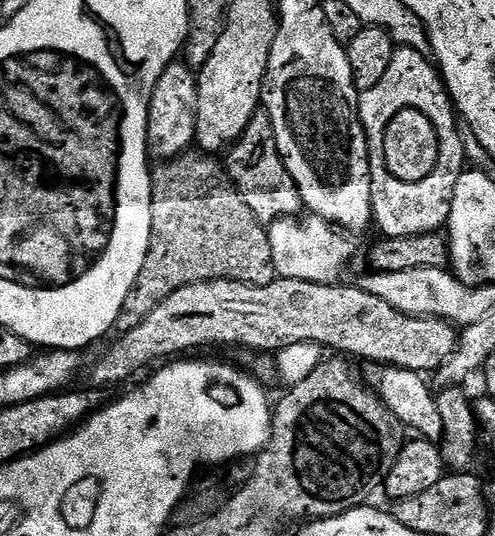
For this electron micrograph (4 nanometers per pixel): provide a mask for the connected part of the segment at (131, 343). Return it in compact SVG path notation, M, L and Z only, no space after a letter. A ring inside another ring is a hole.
M275 278L268 286L252 286L235 280L205 280L168 294L140 326L121 333L111 346L90 368L90 380L95 389L106 390L109 384L118 384L129 376L145 370L149 364L169 361L190 354L193 348L206 348L209 344L228 344L232 348L251 348L254 354L277 354L282 348L297 344L317 344L347 357L359 356L362 362L391 364L404 370L423 374L437 373L448 362L458 345L459 329L435 316L409 316L397 312L384 298L367 292L361 286L345 288L345 283L317 284L303 280Z

